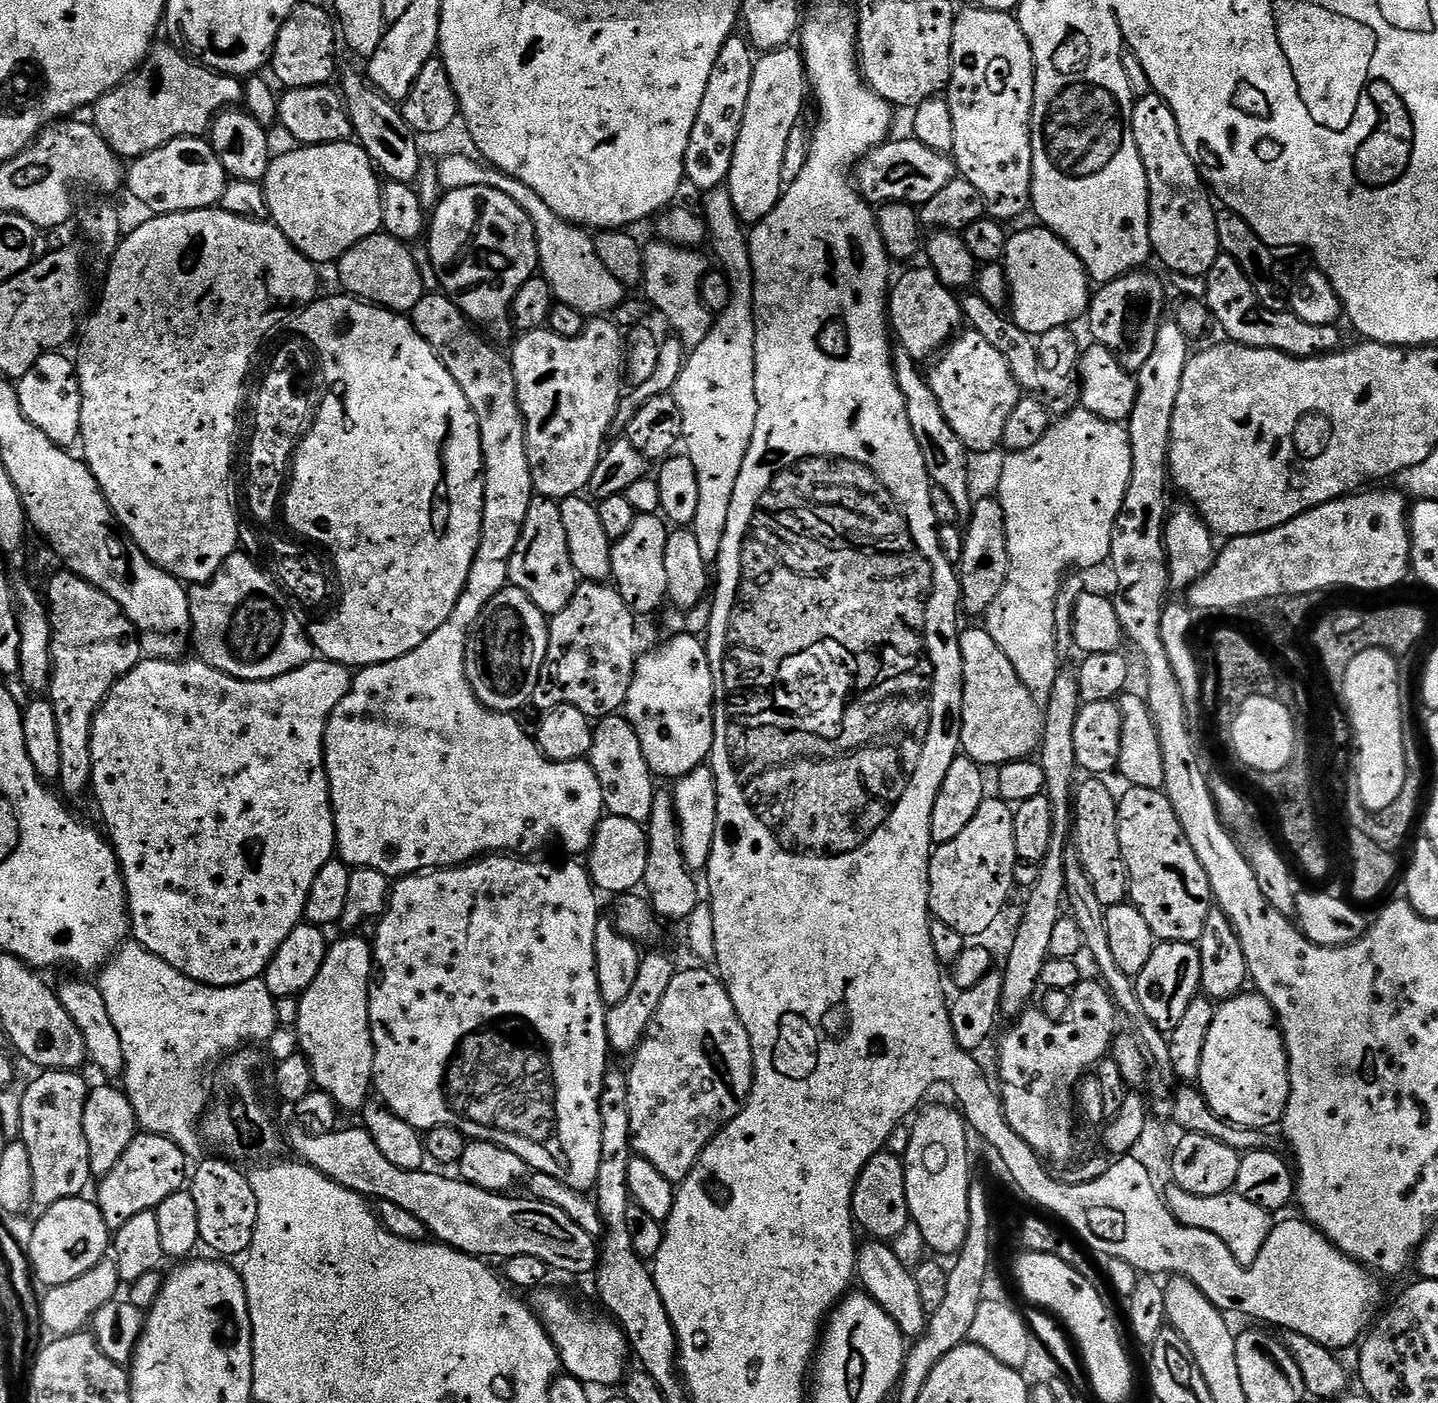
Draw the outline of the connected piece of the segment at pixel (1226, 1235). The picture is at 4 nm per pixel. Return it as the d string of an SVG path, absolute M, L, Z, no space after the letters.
M1165 1183L1162 1188L1164 1203L1172 1212L1173 1218L1180 1224L1185 1224L1198 1230L1206 1230L1210 1234L1218 1234L1226 1246L1230 1246L1230 1254L1238 1263L1245 1266L1254 1262L1266 1246L1266 1238L1274 1227L1273 1217L1262 1206L1254 1206L1254 1202L1246 1202L1236 1191L1226 1194L1214 1194L1213 1196L1199 1196L1198 1194L1186 1194L1174 1183Z

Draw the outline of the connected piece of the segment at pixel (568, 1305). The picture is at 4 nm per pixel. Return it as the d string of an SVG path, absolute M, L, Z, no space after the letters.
M536 1290L531 1293L530 1307L540 1321L560 1355L563 1371L585 1386L616 1384L623 1381L630 1365L630 1349L619 1324L611 1318L599 1320L588 1308L560 1292Z

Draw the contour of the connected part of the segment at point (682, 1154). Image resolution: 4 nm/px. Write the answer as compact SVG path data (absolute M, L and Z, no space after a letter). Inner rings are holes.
M696 966L700 968L688 968L685 970L677 971L676 977L672 979L670 982L670 987L666 989L666 994L662 994L662 1002L658 1006L658 1014L654 1014L654 1018L650 1018L650 1026L646 1030L644 1037L642 1038L642 1042L638 1047L636 1047L636 1051L632 1053L630 1057L630 1063L632 1065L627 1065L626 1068L626 1075L628 1077L628 1093L630 1094L630 1134L632 1135L632 1151L637 1156L641 1156L642 1158L646 1158L651 1162L651 1164L656 1167L659 1172L664 1175L668 1179L669 1182L673 1184L673 1186L679 1186L688 1177L690 1174L690 1170L695 1166L696 1160L702 1154L702 1150L705 1146L710 1143L714 1137L726 1127L727 1124L730 1123L734 1117L737 1116L738 1113L744 1109L744 1103L747 1102L749 1094L752 1092L752 1082L753 1082L753 1075L752 1075L752 1039L750 1038L750 1034L746 1030L746 1026L742 1026L742 1018L738 1018L738 1010L734 1010L734 1002L730 1002L730 994L724 988L724 984L720 981L719 975L715 971L709 970L707 972L707 967L704 966Z

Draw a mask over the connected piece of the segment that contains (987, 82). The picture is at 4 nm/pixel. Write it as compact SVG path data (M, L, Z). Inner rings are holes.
M961 7L956 13L952 39L952 77L946 99L954 122L954 144L950 153L956 171L978 194L982 194L987 215L1009 222L1029 211L1032 203L1032 107L1036 63L1022 26L1010 12Z

